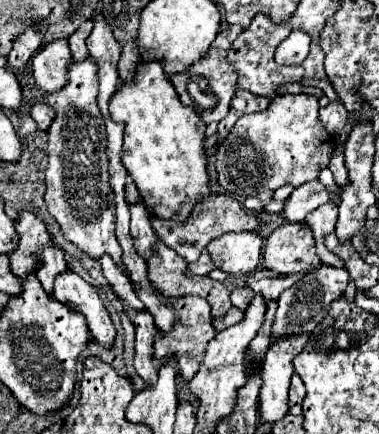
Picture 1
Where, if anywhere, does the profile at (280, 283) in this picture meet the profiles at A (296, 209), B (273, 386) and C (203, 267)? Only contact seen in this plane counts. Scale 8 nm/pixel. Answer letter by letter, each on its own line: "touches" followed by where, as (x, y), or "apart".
A: apart
B: apart
C: apart

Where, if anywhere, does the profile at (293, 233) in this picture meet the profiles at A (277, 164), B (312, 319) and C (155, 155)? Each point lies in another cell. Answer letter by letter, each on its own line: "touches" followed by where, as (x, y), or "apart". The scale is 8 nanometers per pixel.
A: apart
B: touches (315, 268)
C: apart

